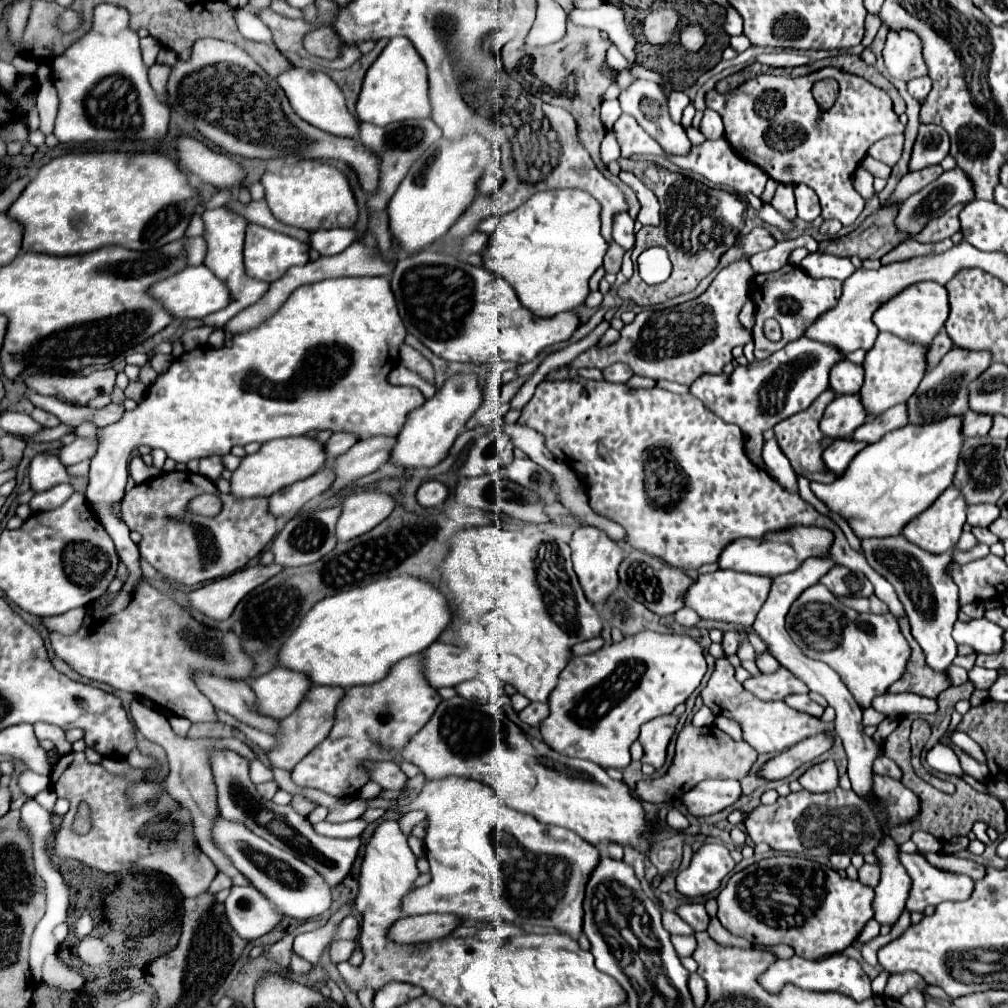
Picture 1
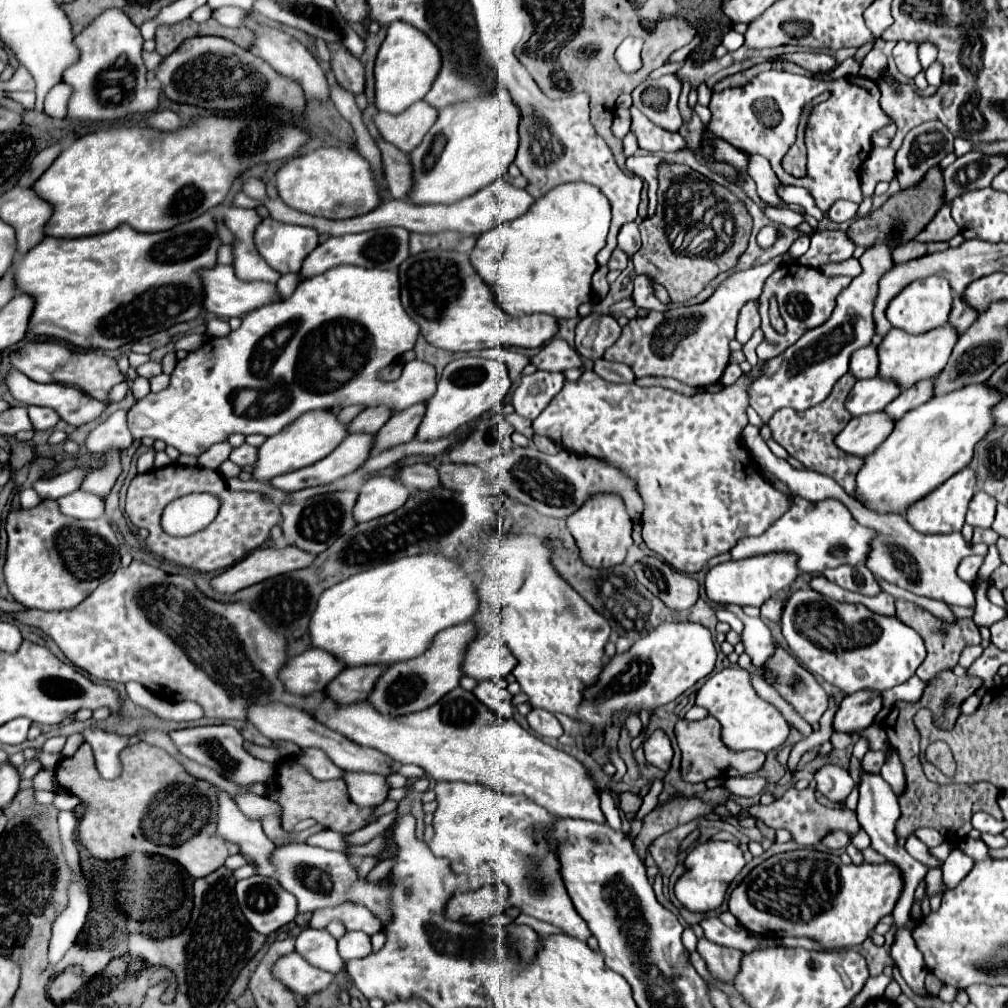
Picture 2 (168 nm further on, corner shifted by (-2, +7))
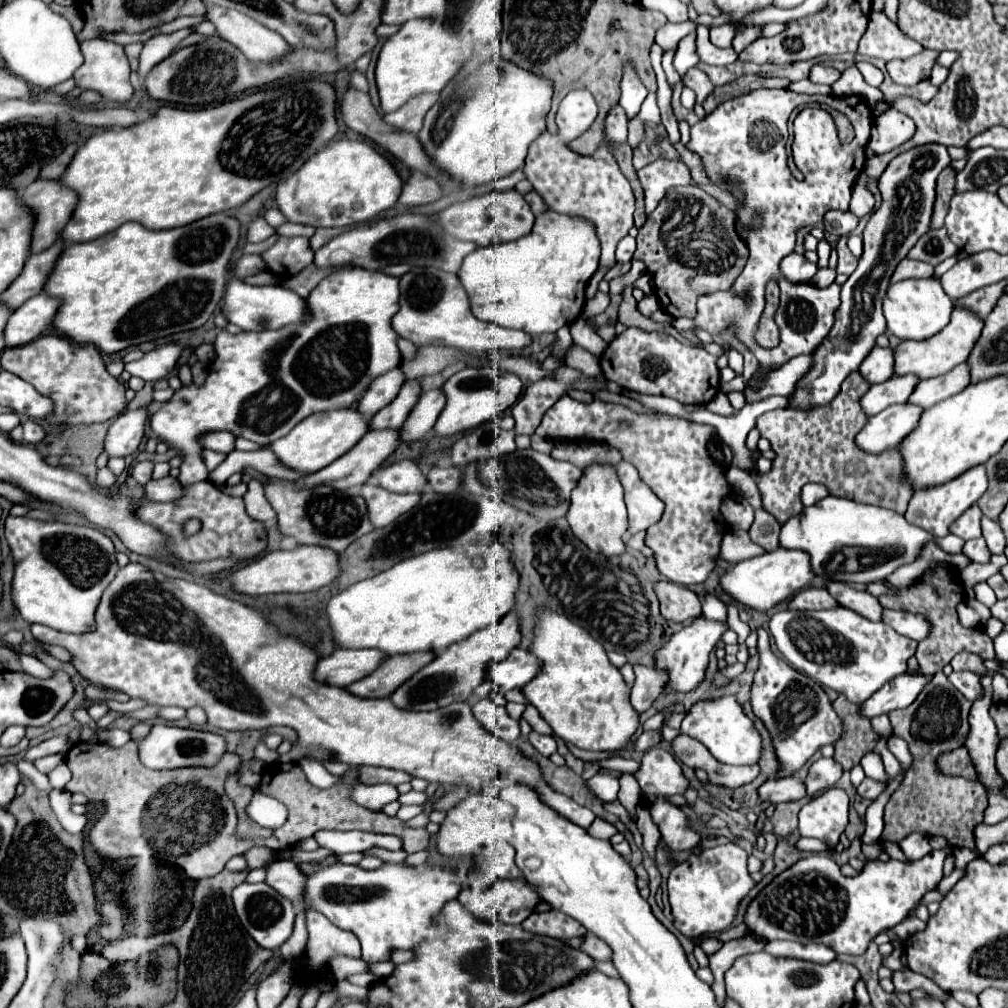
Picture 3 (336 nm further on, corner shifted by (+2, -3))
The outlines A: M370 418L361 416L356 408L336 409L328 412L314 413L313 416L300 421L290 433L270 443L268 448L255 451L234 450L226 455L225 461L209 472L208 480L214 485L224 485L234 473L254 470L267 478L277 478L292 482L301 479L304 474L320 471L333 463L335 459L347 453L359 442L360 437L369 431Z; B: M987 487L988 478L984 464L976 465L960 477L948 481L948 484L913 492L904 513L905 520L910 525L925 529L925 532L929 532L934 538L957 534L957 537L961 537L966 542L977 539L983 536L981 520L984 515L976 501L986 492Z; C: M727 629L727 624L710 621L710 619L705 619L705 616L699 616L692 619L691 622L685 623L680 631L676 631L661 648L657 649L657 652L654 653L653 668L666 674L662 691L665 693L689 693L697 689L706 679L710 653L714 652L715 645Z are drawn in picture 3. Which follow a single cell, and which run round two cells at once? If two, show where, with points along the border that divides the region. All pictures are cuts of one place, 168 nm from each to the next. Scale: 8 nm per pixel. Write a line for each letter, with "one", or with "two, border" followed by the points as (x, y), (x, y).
A: two, border (267, 448), (273, 453), (279, 463), (303, 474)
B: two, border (975, 504), (969, 506), (950, 525), (951, 533)
C: one

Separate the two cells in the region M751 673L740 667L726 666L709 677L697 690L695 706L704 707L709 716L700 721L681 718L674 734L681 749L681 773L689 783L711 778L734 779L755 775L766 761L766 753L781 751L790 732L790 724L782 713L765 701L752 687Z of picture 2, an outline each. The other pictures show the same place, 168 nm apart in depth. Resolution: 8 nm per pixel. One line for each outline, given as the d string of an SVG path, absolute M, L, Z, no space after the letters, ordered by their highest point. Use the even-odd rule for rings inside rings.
M726 666L713 677L709 677L704 685L697 690L695 706L704 707L709 716L717 718L721 725L721 740L725 747L733 751L756 749L767 753L781 751L790 732L790 724L782 713L765 701L752 687L751 673L740 667Z
M707 716L700 721L681 718L675 724L674 734L681 749L681 773L689 783L706 782L711 778L734 779L755 775L766 761L766 753L748 749L733 751L721 740L721 725L717 718Z

